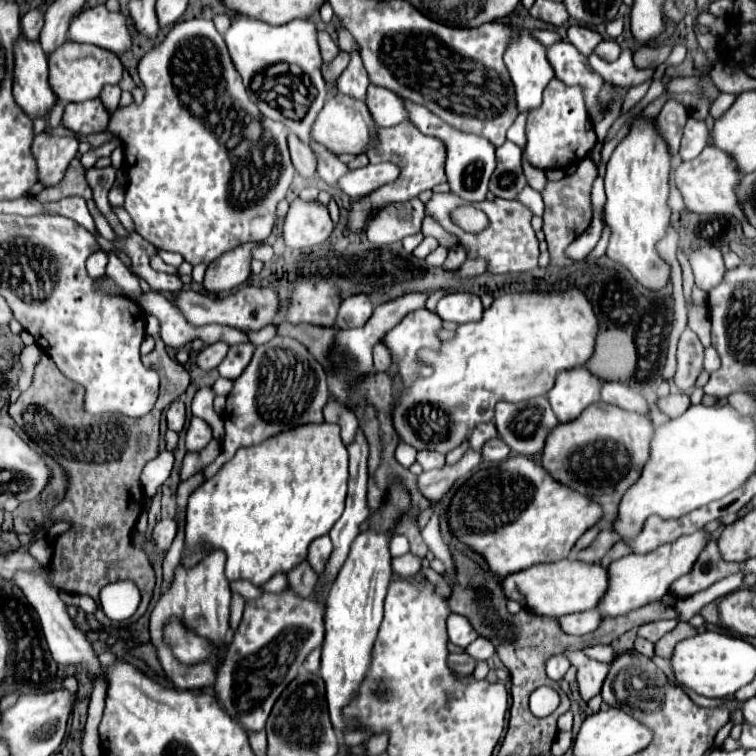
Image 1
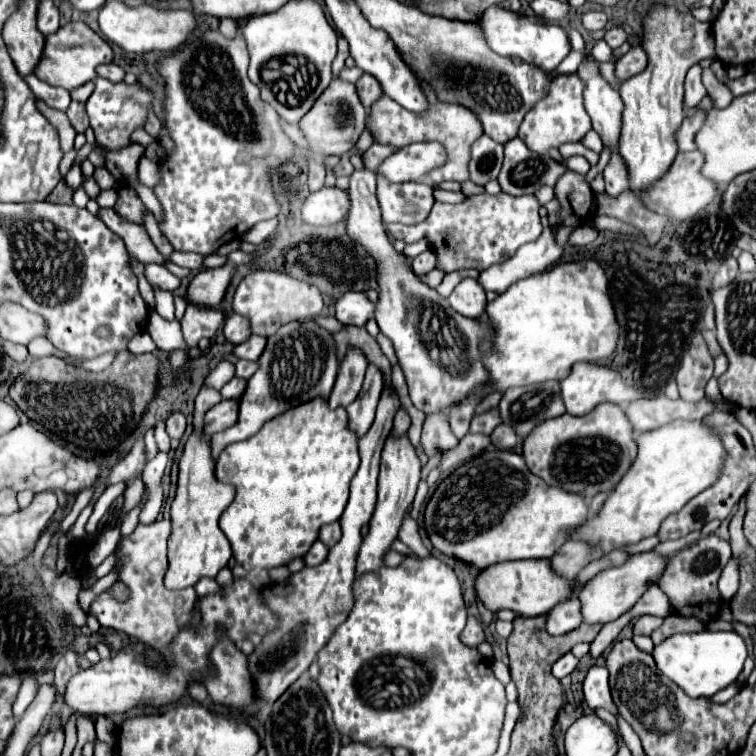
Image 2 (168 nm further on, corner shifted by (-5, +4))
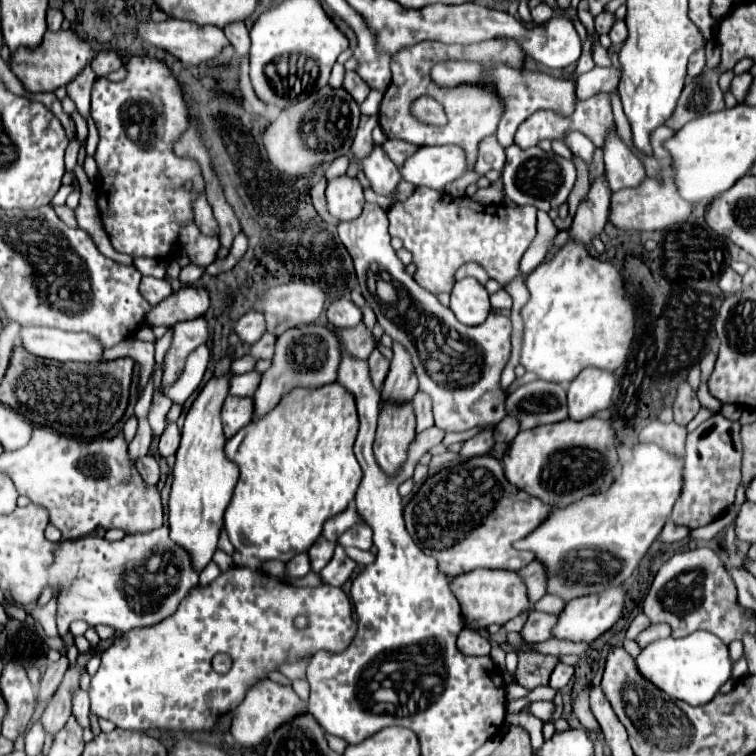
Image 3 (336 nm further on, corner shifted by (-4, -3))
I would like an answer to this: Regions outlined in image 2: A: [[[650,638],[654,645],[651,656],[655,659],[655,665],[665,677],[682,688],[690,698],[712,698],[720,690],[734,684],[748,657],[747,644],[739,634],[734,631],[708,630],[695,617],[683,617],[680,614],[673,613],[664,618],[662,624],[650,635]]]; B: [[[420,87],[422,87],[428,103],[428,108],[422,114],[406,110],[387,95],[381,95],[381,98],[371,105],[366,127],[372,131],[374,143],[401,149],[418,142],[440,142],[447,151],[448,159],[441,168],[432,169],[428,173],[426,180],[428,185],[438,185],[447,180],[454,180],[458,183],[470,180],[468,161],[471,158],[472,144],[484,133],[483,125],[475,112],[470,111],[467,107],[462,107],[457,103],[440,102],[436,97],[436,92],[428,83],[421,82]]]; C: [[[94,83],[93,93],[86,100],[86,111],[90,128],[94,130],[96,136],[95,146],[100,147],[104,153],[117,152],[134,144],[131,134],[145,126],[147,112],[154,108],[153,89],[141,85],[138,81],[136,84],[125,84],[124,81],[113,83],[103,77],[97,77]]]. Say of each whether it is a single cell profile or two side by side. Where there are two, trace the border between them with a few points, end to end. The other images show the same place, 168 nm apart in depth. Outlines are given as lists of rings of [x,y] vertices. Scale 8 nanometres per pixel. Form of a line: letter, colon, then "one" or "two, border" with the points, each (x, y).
A: two, border (705, 628), (700, 631), (678, 632), (669, 635), (654, 645)
B: one
C: one

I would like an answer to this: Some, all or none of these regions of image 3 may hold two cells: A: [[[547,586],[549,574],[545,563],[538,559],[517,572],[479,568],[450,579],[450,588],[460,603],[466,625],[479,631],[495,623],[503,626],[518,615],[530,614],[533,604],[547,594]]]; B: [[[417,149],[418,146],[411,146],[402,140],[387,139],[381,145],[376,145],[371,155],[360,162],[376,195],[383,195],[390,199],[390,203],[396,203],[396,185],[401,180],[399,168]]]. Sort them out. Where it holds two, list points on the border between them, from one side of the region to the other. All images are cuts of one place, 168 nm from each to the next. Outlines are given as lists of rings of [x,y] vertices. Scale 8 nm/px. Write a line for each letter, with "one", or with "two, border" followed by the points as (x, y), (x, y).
A: two, border (517, 571), (524, 579), (528, 591), (528, 599), (533, 603)
B: two, border (381, 145), (382, 150), (399, 167)

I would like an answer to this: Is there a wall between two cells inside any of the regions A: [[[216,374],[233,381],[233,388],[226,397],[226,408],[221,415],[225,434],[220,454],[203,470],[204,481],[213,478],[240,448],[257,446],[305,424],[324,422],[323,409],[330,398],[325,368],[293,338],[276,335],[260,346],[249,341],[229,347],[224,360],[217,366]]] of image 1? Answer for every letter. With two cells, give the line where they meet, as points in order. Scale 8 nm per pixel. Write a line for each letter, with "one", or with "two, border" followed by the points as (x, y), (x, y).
A: two, border (256, 346), (245, 368), (232, 380)

